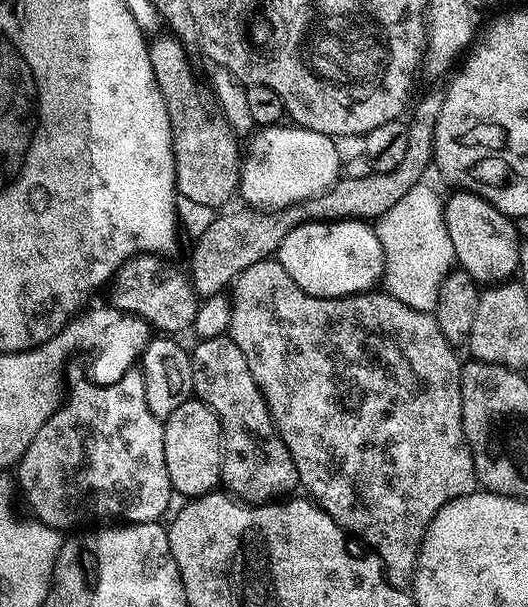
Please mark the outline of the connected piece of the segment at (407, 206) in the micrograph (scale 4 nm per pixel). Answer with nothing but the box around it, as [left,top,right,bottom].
[376,182,456,312]

